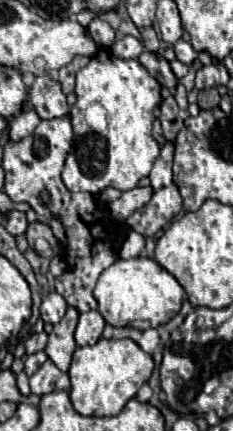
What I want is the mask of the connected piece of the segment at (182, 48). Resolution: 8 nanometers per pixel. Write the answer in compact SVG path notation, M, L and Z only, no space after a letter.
M178 40L176 44L174 44L174 52L176 52L176 58L180 60L180 62L184 62L186 66L192 66L192 62L198 58L198 52L192 48L192 44L190 42L186 42L186 40Z

